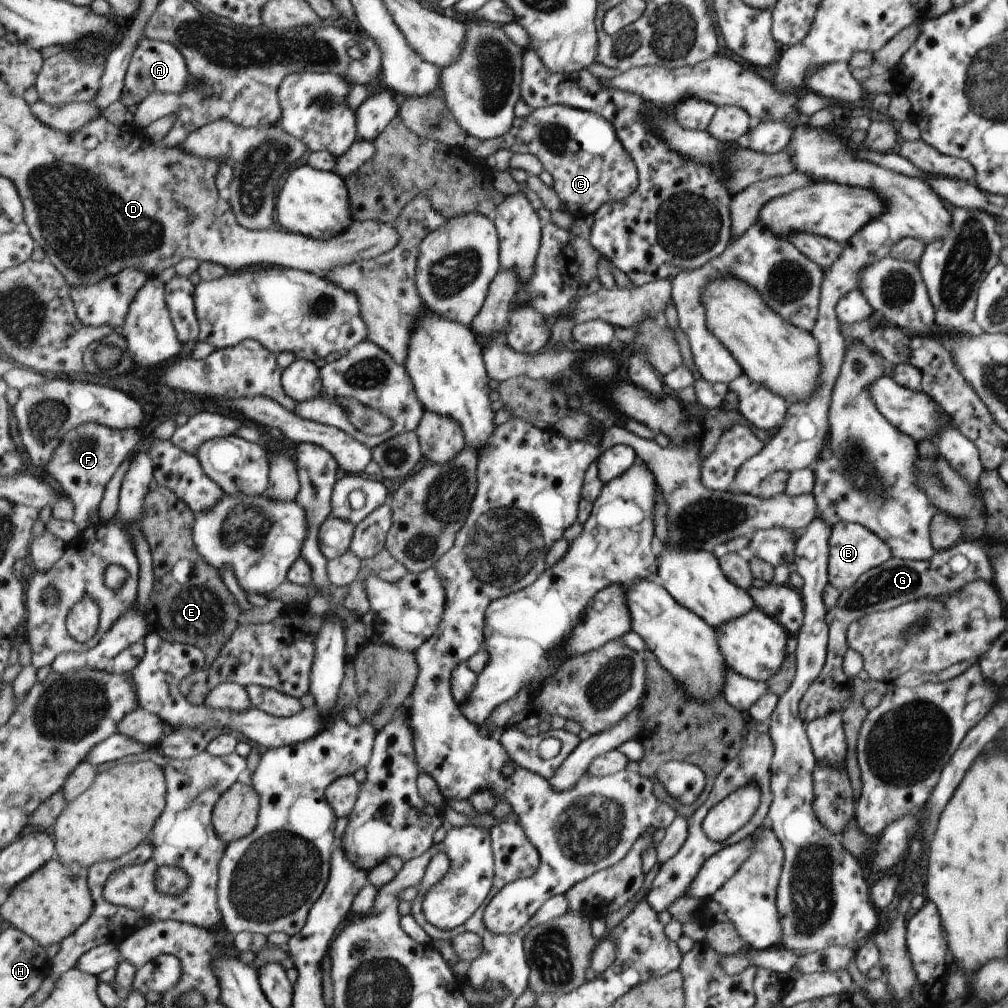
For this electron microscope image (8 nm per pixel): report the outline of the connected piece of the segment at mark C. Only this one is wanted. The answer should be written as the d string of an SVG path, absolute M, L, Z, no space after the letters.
M561 104L529 111L528 115L517 117L503 136L477 140L467 135L462 146L471 151L471 155L483 159L501 149L515 154L532 154L541 163L543 171L551 176L561 210L571 215L592 214L599 206L624 200L636 190L639 185L636 165L608 119L591 111Z

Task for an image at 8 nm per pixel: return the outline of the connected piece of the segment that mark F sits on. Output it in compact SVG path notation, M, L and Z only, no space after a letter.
M92 421L83 422L77 429L73 428L63 438L59 448L55 450L53 460L47 466L47 473L60 483L63 495L71 498L76 513L73 521L83 531L91 524L91 514L98 512L105 496L107 485L121 464L139 446L145 432L140 428L133 430L113 429Z

